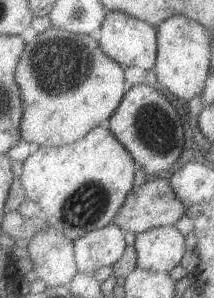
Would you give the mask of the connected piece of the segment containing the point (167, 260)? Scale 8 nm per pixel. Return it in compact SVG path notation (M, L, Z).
M176 225L139 233L135 245L139 267L149 272L171 272L187 254L187 238Z

